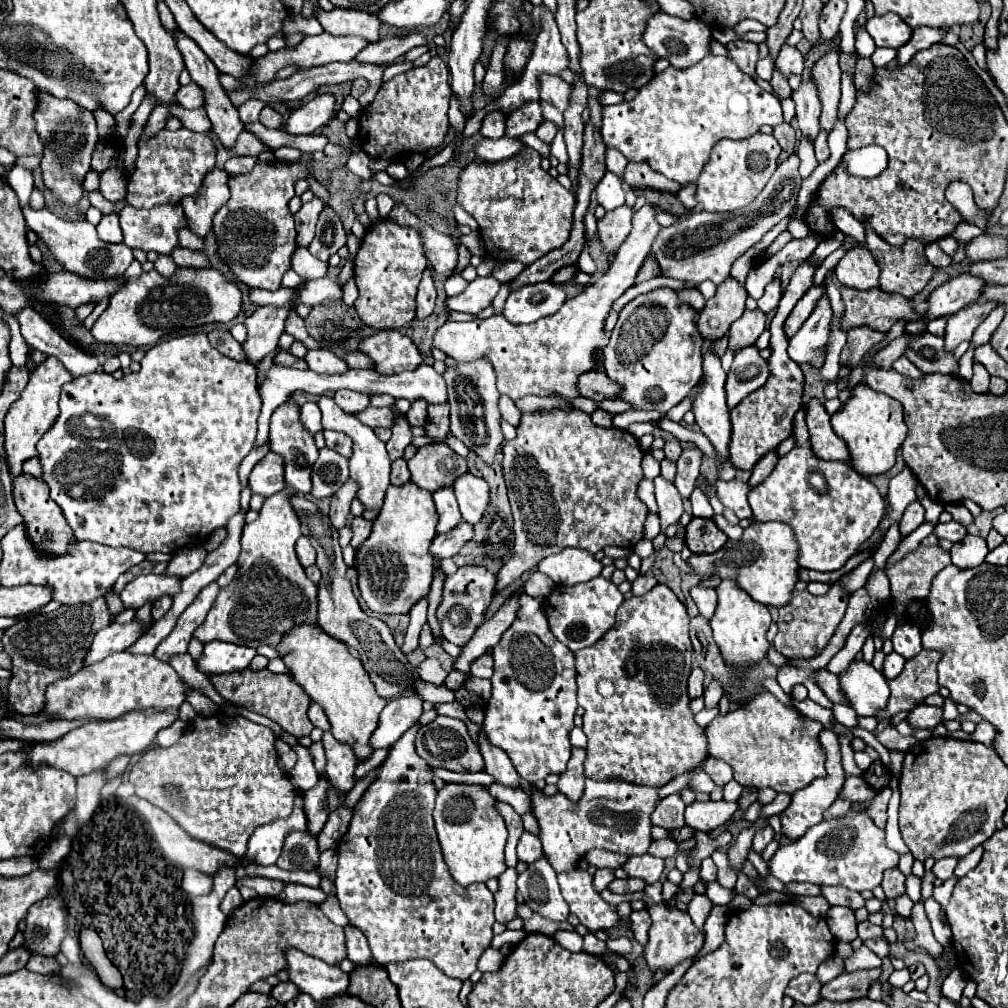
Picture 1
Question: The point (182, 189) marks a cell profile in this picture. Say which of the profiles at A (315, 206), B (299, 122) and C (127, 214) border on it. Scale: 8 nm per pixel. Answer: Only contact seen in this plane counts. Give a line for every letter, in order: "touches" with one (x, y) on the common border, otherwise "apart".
A: apart
B: apart
C: touches (152, 206)

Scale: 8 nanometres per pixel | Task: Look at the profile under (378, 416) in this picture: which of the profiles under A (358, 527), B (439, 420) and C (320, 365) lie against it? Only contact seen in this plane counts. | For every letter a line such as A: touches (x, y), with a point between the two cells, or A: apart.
A: apart
B: apart
C: apart

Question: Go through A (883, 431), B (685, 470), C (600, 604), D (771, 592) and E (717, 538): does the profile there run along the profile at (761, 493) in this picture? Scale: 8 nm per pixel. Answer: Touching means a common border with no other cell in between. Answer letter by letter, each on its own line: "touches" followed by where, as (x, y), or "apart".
A: touches (857, 471)
B: apart
C: apart
D: touches (792, 535)
E: apart

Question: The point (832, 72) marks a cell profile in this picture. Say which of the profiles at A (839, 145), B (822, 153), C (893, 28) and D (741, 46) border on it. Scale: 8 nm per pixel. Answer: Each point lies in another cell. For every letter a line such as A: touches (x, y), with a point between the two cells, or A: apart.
A: touches (833, 124)
B: touches (823, 128)
C: apart
D: apart

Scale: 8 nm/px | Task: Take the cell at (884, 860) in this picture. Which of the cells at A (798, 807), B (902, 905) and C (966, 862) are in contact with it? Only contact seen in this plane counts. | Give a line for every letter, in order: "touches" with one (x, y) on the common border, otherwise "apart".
A: touches (809, 828)
B: apart
C: apart

